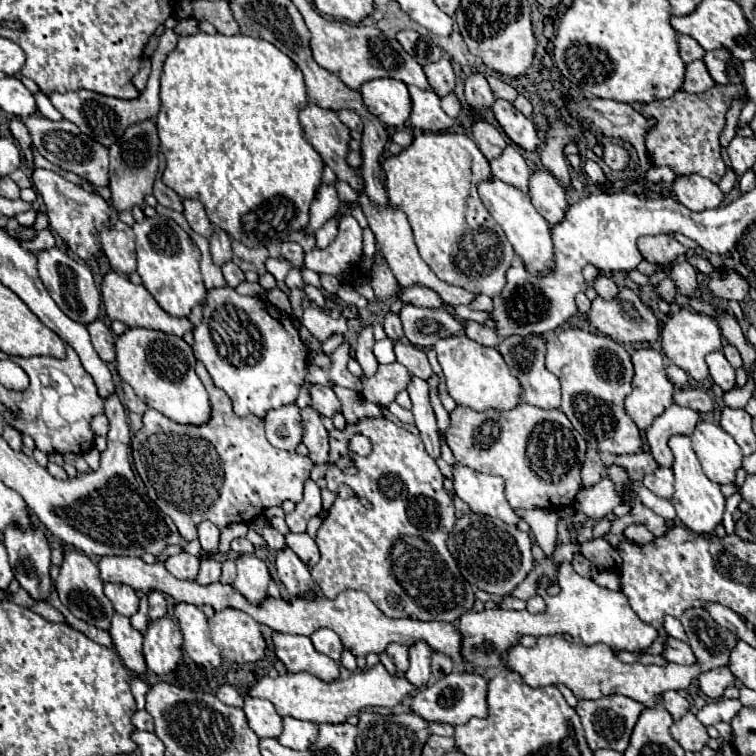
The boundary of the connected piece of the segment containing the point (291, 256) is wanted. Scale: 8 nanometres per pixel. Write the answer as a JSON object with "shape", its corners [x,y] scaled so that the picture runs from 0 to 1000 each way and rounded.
{"shape":[[[373,321],[373,340],[386,348],[389,353],[399,353],[402,351],[402,332],[394,321]]]}

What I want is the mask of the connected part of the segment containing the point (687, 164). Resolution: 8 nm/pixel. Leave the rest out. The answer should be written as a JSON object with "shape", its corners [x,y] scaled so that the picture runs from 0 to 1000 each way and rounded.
{"shape":[[[944,112],[934,123],[907,123],[897,120],[886,131],[862,134],[849,139],[844,147],[854,157],[862,157],[865,165],[854,173],[854,197],[860,205],[862,218],[868,221],[886,221],[894,231],[915,231],[923,229],[942,242],[950,242],[958,229],[960,218],[952,208],[952,176],[960,163],[960,147],[966,144],[971,131],[992,131],[987,115],[979,112]]]}

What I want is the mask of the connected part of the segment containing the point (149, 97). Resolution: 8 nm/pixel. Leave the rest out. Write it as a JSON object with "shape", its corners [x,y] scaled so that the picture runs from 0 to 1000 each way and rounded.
{"shape":[[[220,38],[214,46],[212,46],[212,57],[209,57],[209,65],[204,67],[201,73],[201,97],[198,97],[198,104],[196,104],[196,112],[193,118],[180,128],[180,131],[153,131],[153,128],[143,128],[143,126],[132,126],[132,123],[124,123],[124,120],[114,120],[114,118],[106,118],[106,120],[93,120],[93,123],[69,123],[66,126],[66,134],[69,139],[85,152],[85,157],[95,160],[98,165],[106,168],[108,176],[114,176],[116,181],[122,181],[124,187],[132,187],[135,192],[146,194],[148,189],[153,189],[164,171],[180,160],[190,160],[190,157],[204,157],[212,147],[212,128],[209,128],[209,120],[212,120],[212,99],[214,99],[214,86],[222,75],[222,70],[228,70],[233,65],[233,44],[228,38]]]}

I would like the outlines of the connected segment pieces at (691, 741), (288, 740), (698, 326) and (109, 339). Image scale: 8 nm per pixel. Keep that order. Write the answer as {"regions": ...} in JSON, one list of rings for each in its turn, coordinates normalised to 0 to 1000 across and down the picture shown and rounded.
{"regions":[[[[907,943],[899,954],[892,954],[892,959],[886,962],[886,970],[907,993],[915,993],[915,996],[926,996],[939,978],[934,970],[934,962],[921,951],[918,943]]],[[[376,948],[376,967],[368,975],[368,980],[381,991],[402,993],[418,983],[418,975],[421,975],[421,959],[389,948]]],[[[902,409],[899,414],[884,419],[884,425],[876,433],[873,451],[876,451],[876,462],[878,462],[881,472],[889,475],[897,485],[902,485],[921,504],[931,504],[937,499],[937,483],[934,483],[931,472],[942,464],[955,462],[955,446],[952,446],[950,430],[939,419],[910,411],[910,409]]],[[[124,425],[119,430],[114,430],[122,446],[122,456],[127,462],[127,467],[132,470],[132,475],[138,480],[151,480],[153,478],[153,462],[151,462],[151,440],[146,433],[140,433],[135,425]]]]}

